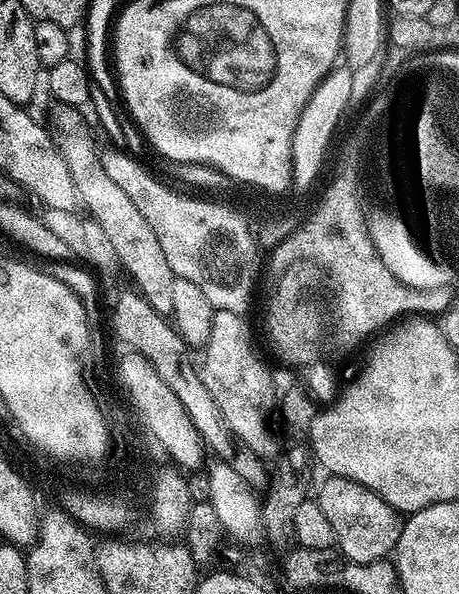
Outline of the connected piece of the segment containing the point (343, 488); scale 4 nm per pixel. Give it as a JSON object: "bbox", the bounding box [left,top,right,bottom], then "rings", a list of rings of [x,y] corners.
{"bbox":[315,478,403,562],"rings":[[[335,478],[324,479],[326,482],[318,488],[315,500],[327,516],[331,528],[335,528],[336,549],[350,562],[379,562],[388,559],[397,549],[397,541],[403,525],[402,511],[396,510],[387,500],[383,500],[371,488],[355,480]]]}

